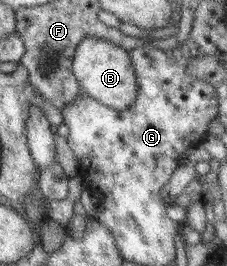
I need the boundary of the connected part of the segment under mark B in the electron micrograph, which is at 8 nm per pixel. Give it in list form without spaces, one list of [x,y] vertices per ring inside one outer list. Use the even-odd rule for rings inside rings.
[[[96,36],[83,37],[76,48],[72,71],[82,91],[109,110],[125,110],[137,100],[139,90],[130,51],[114,42]]]

